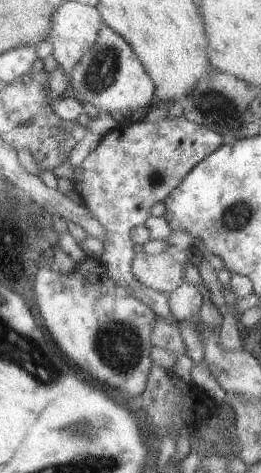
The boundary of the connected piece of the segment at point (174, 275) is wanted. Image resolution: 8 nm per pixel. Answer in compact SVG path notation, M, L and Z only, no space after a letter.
M143 252L135 254L130 273L143 286L165 294L174 291L185 281L183 265L166 252L157 255Z

